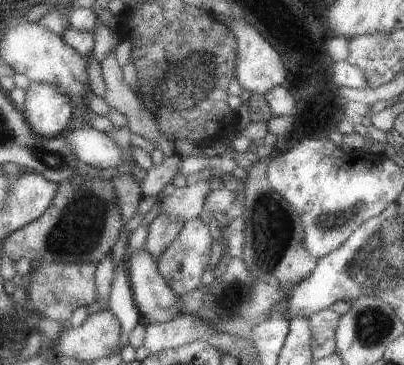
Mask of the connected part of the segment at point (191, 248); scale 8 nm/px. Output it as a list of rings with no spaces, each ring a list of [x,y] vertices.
[[[200,217],[184,222],[184,227],[169,246],[166,255],[157,260],[157,270],[174,293],[183,296],[183,294],[193,292],[200,285],[201,276],[208,269],[211,246],[213,246],[213,238],[211,238],[207,223]]]

